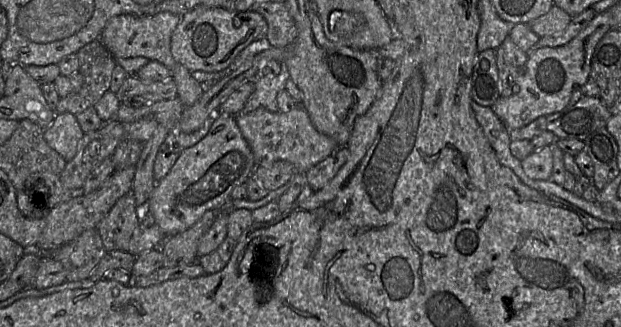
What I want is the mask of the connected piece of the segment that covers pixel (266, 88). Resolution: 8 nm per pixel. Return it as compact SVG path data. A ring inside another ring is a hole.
M281 64L281 71L274 77L259 75L254 82L254 91L248 98L243 112L250 112L259 107L264 107L270 112L279 112L277 95L285 89L286 81L290 78L287 66Z

